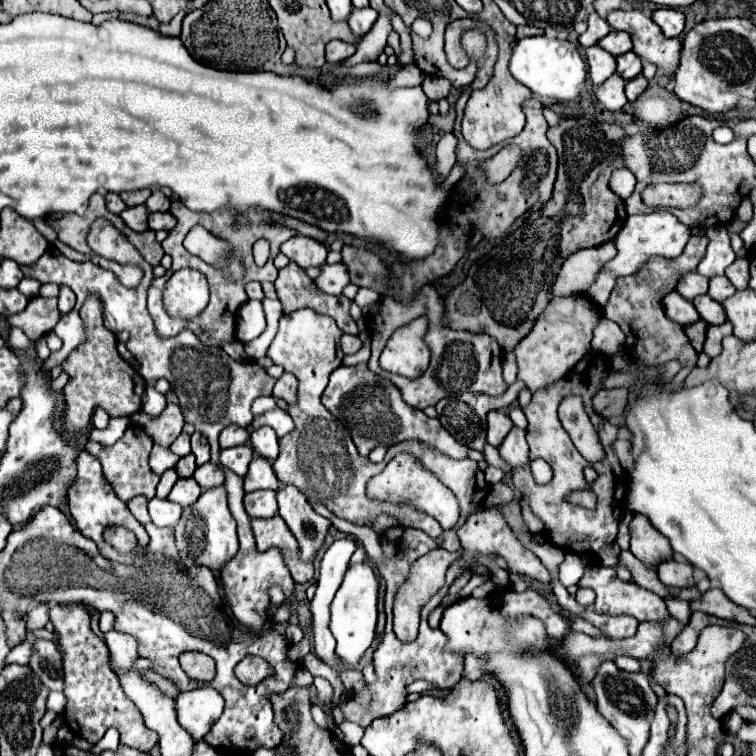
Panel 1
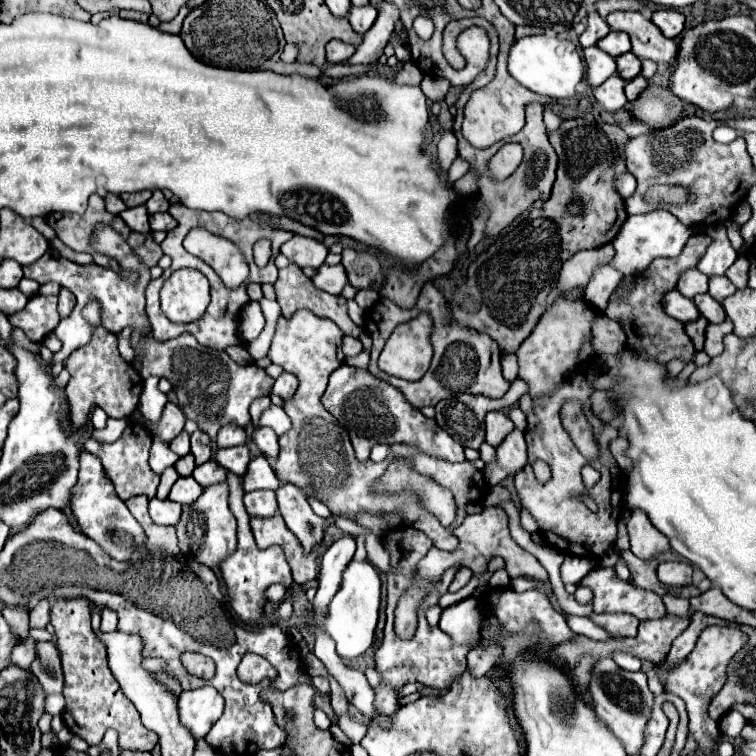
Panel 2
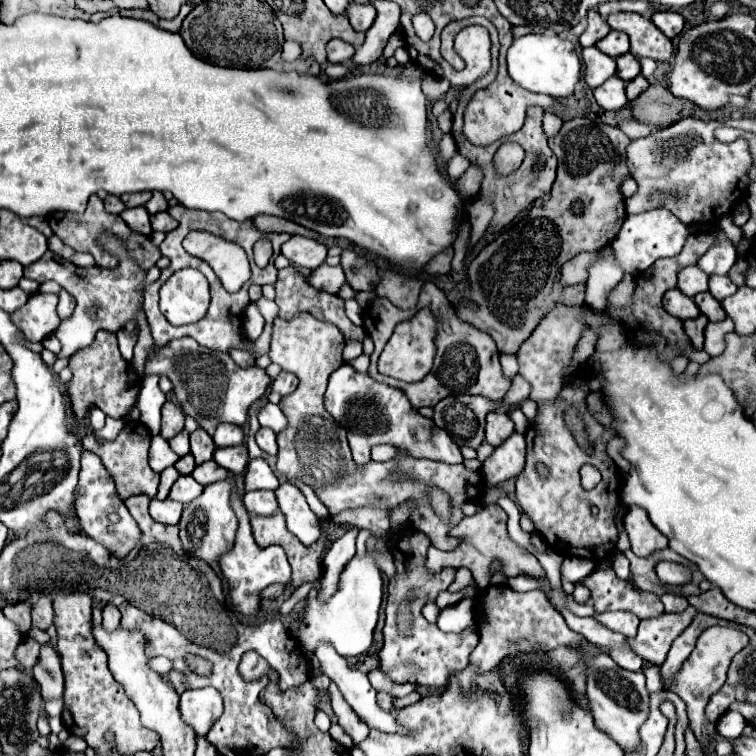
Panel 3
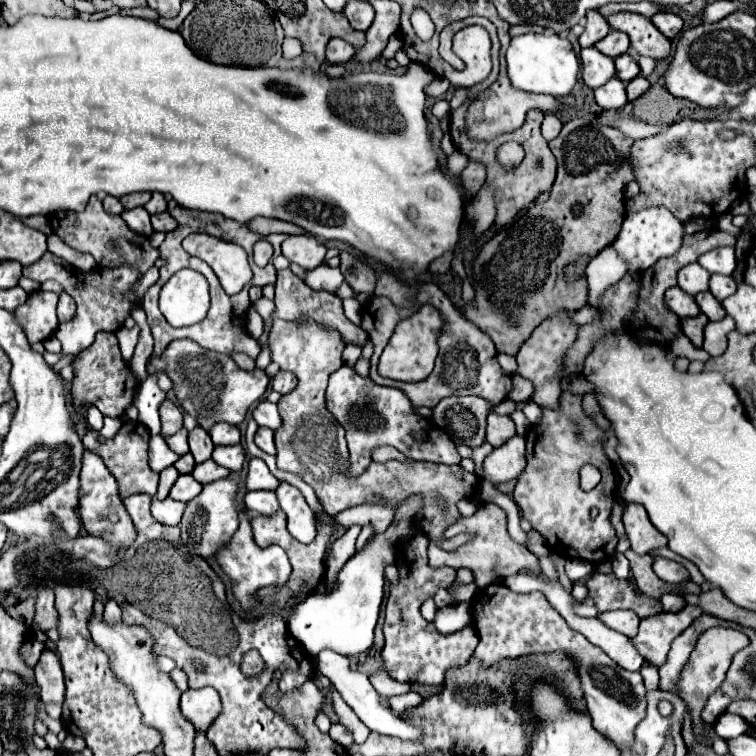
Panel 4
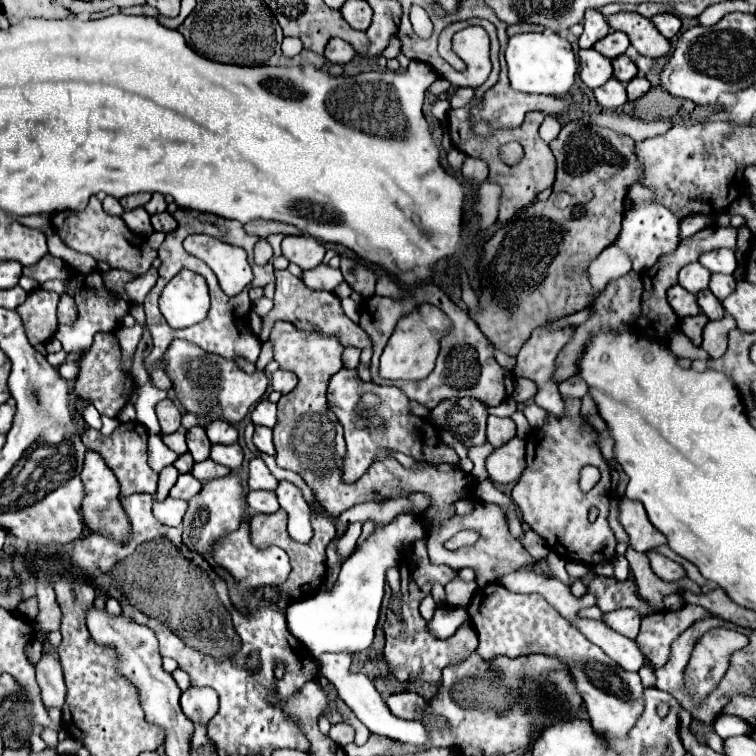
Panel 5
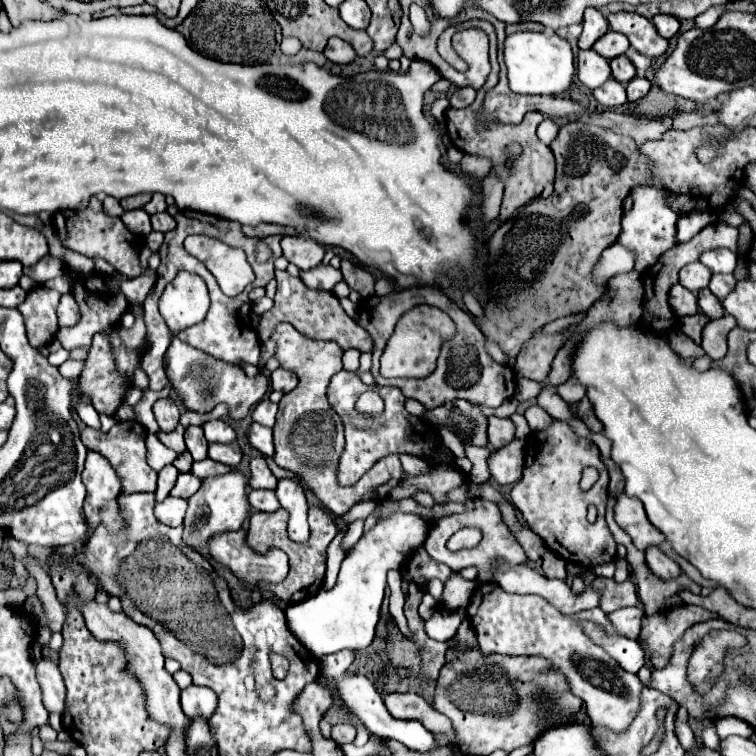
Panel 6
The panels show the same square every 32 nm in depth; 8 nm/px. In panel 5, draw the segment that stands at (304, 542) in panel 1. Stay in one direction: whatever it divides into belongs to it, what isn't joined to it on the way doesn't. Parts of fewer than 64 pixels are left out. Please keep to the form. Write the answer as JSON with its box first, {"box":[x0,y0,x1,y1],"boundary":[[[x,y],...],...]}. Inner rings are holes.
{"box":[276,482,314,542],"boundary":[[[280,482],[276,488],[276,496],[278,496],[280,508],[286,510],[286,514],[288,514],[288,534],[296,542],[312,540],[312,536],[314,536],[314,530],[310,524],[312,508],[304,500],[302,492],[290,482]]]}

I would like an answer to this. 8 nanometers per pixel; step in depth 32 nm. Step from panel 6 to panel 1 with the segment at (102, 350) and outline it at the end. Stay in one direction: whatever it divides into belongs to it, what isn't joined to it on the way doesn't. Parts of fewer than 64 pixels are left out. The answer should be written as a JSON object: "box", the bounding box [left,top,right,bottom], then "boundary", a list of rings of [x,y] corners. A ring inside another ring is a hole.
{"box":[62,294,146,432],"boundary":[[[90,294],[80,308],[80,318],[86,326],[86,340],[70,356],[62,362],[62,370],[70,376],[68,384],[64,386],[64,400],[66,408],[62,414],[62,426],[68,432],[84,430],[90,420],[92,412],[100,406],[110,417],[132,416],[142,408],[142,396],[146,390],[144,378],[122,360],[116,350],[116,336],[104,326],[102,322],[102,300],[96,294]]]}

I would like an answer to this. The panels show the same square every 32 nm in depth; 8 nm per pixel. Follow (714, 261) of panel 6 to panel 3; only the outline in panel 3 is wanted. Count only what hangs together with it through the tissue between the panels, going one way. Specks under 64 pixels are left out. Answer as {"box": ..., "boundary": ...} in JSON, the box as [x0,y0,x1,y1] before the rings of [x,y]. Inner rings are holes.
{"box":[698,230,736,276],"boundary":[[[714,230],[716,244],[714,248],[708,248],[708,252],[698,260],[698,268],[704,270],[708,276],[712,274],[728,274],[728,270],[736,262],[736,248],[726,238],[722,230]]]}

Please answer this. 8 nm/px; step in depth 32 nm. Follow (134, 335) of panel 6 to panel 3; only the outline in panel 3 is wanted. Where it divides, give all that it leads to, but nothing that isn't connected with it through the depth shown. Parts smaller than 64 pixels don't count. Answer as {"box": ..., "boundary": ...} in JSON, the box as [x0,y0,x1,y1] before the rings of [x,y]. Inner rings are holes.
{"box":[118,330,136,362],"boundary":[[[120,330],[118,334],[118,344],[120,344],[120,352],[122,352],[122,358],[126,362],[132,360],[132,354],[134,354],[134,344],[136,344],[136,330],[134,332],[124,332]]]}

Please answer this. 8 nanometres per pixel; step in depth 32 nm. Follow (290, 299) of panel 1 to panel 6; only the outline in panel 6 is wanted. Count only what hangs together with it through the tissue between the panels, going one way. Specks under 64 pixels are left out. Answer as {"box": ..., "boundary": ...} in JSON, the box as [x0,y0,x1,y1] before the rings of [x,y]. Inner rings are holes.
{"box":[258,270,374,352],"boundary":[[[280,270],[276,272],[276,282],[278,282],[278,290],[276,290],[276,296],[274,296],[274,306],[272,306],[270,312],[266,312],[260,318],[258,338],[262,342],[270,338],[270,334],[272,334],[272,330],[278,322],[290,322],[298,332],[302,332],[310,338],[338,342],[342,350],[346,350],[346,348],[358,348],[360,352],[372,350],[374,342],[372,342],[370,334],[342,310],[338,298],[332,292],[310,290],[310,288],[304,286],[304,282],[300,278],[294,278],[288,272],[280,272]]]}

